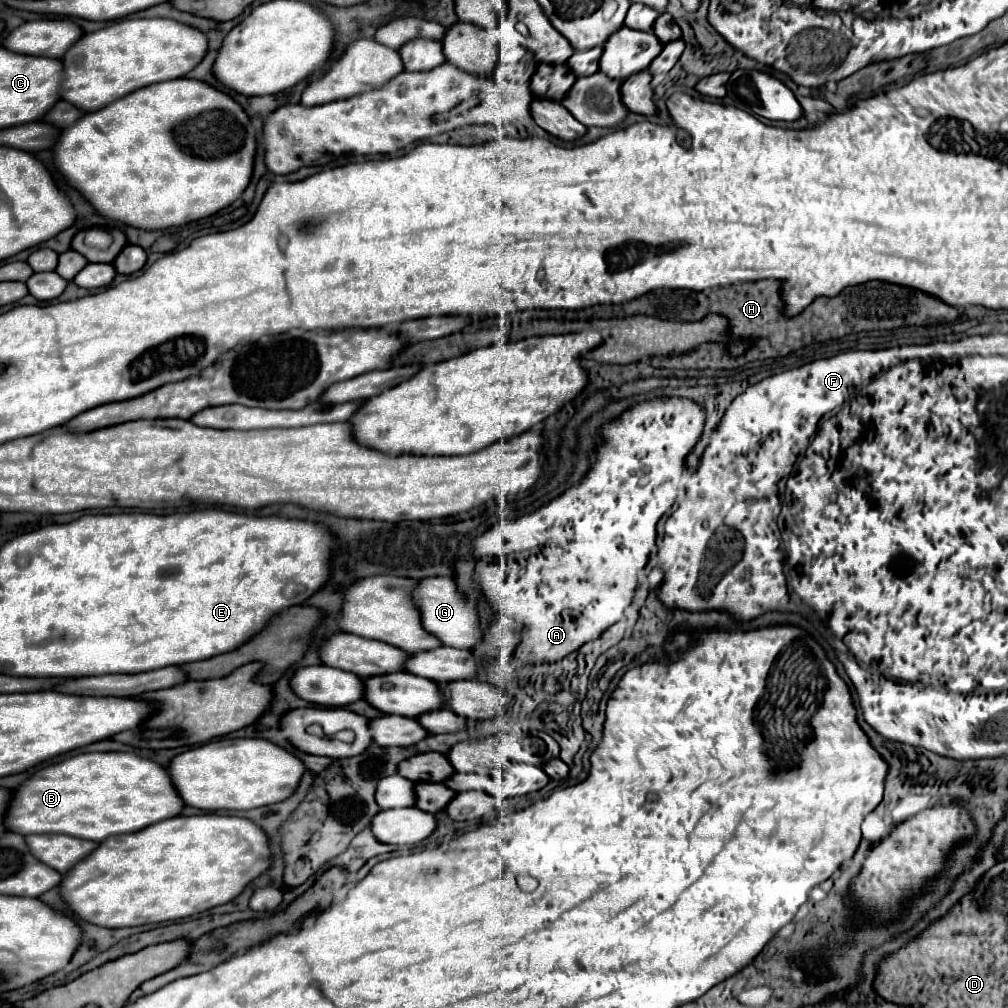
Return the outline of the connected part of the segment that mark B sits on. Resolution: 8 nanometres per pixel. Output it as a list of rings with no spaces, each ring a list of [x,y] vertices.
[[[81,753],[81,755],[73,755],[69,759],[63,759],[61,763],[53,763],[53,765],[47,765],[39,771],[35,771],[27,781],[23,781],[15,791],[13,791],[13,797],[11,797],[11,807],[7,807],[7,831],[13,831],[13,833],[21,833],[21,835],[31,835],[31,833],[67,833],[71,837],[79,837],[79,839],[91,839],[95,843],[101,843],[103,839],[107,839],[109,835],[121,835],[121,833],[133,833],[133,831],[141,831],[143,827],[147,825],[153,825],[157,821],[163,821],[163,819],[169,819],[169,817],[175,817],[179,815],[183,809],[183,801],[179,797],[179,793],[175,791],[175,787],[171,785],[171,779],[165,771],[165,767],[157,765],[155,761],[151,759],[143,759],[135,753]]]

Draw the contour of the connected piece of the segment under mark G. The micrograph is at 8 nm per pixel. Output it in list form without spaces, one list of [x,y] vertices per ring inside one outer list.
[[[451,577],[443,579],[419,579],[415,583],[415,603],[419,603],[419,613],[427,633],[435,635],[447,647],[473,647],[479,643],[479,615],[477,609],[463,599]]]

